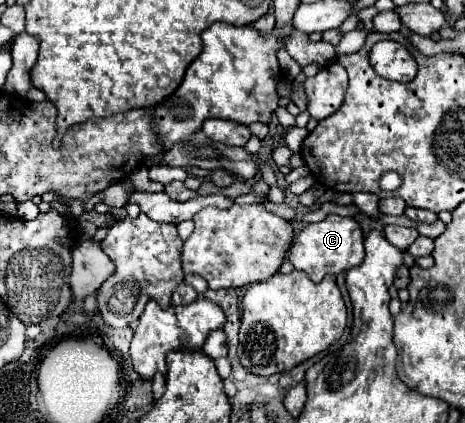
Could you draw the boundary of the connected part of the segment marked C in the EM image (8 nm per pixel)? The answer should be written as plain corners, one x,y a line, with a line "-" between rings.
329,214
325,220
321,220
317,224
307,224
295,236
295,242
287,254
291,264
297,270
307,272
307,276
315,284
319,284
323,280
323,276
327,276
327,274
341,274
341,272
347,272
347,270
359,266
363,256
365,256
365,252
363,252
361,226
353,218
343,218
337,214

